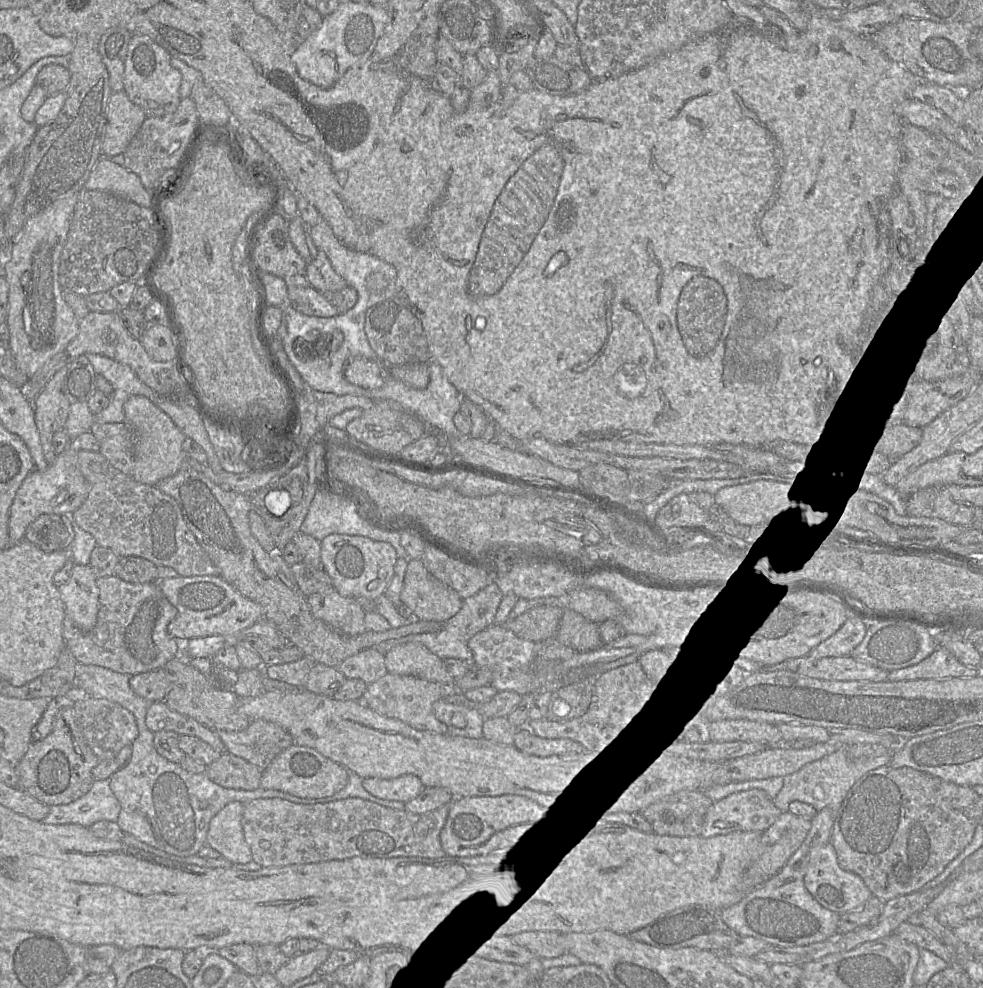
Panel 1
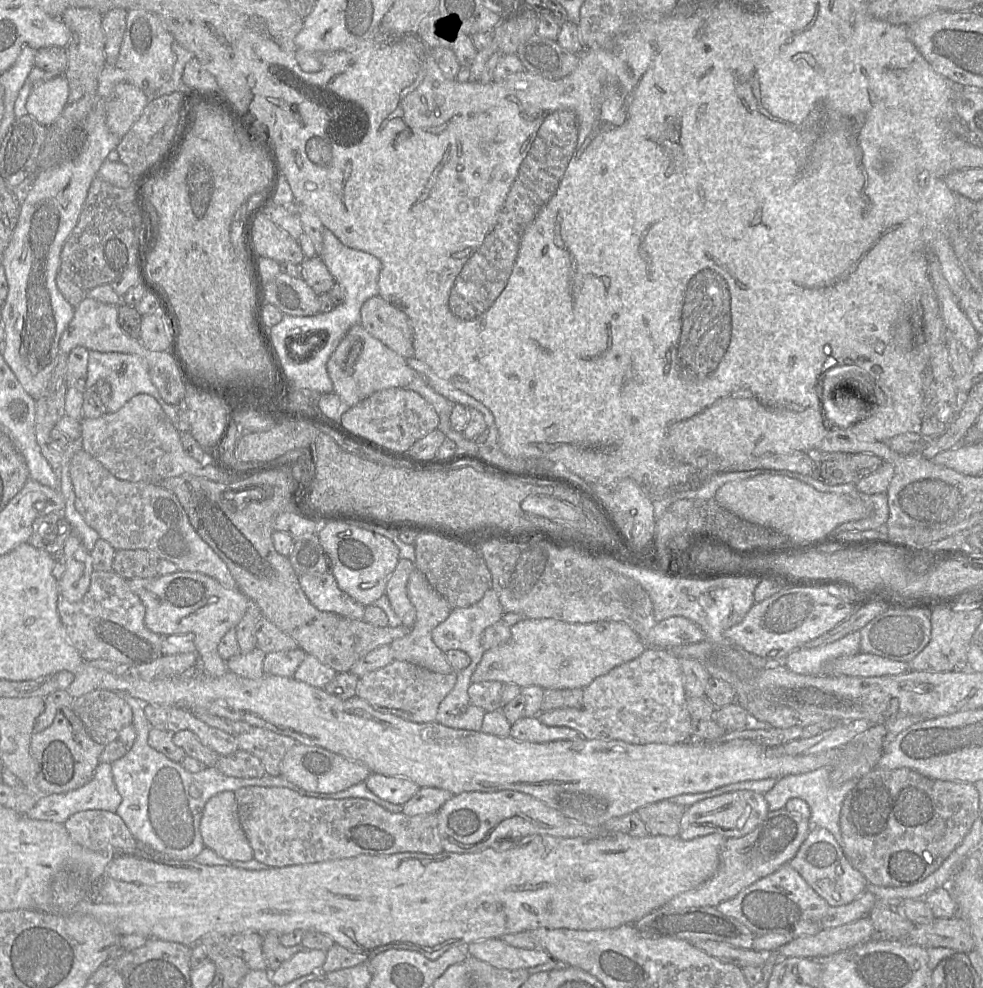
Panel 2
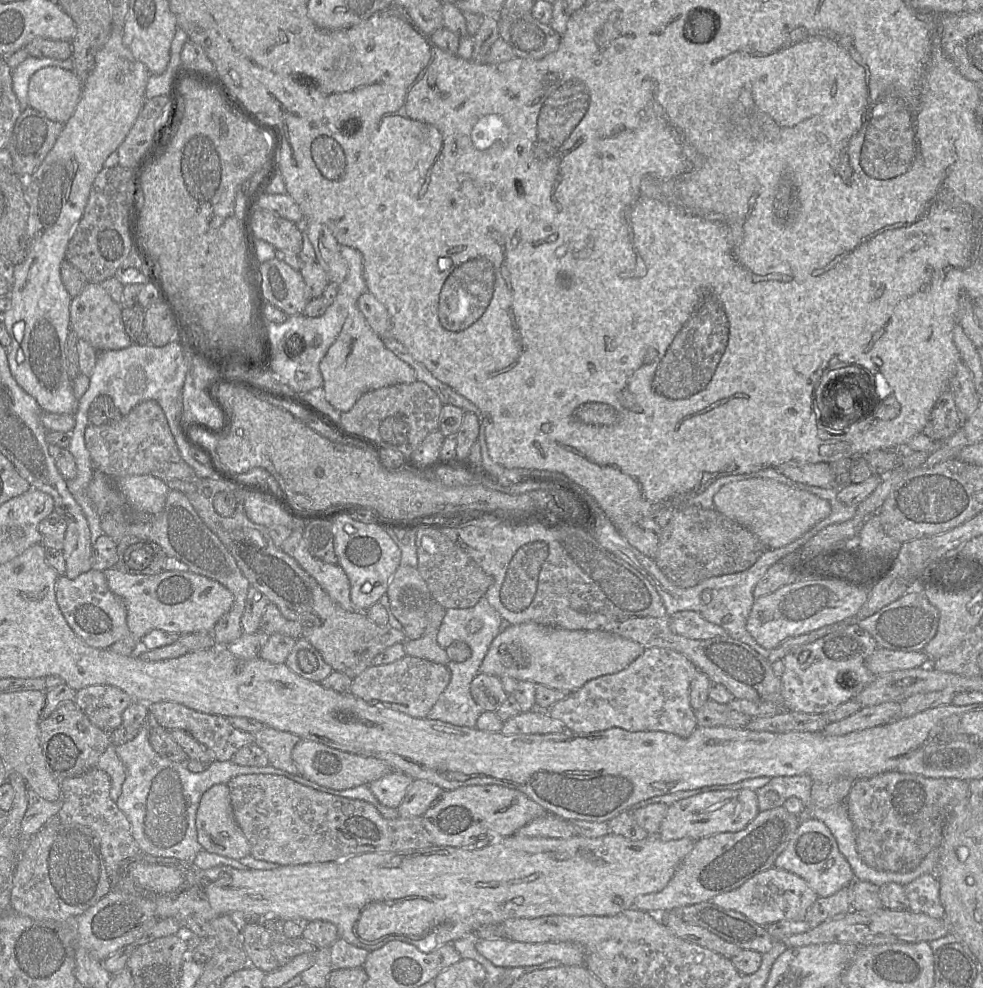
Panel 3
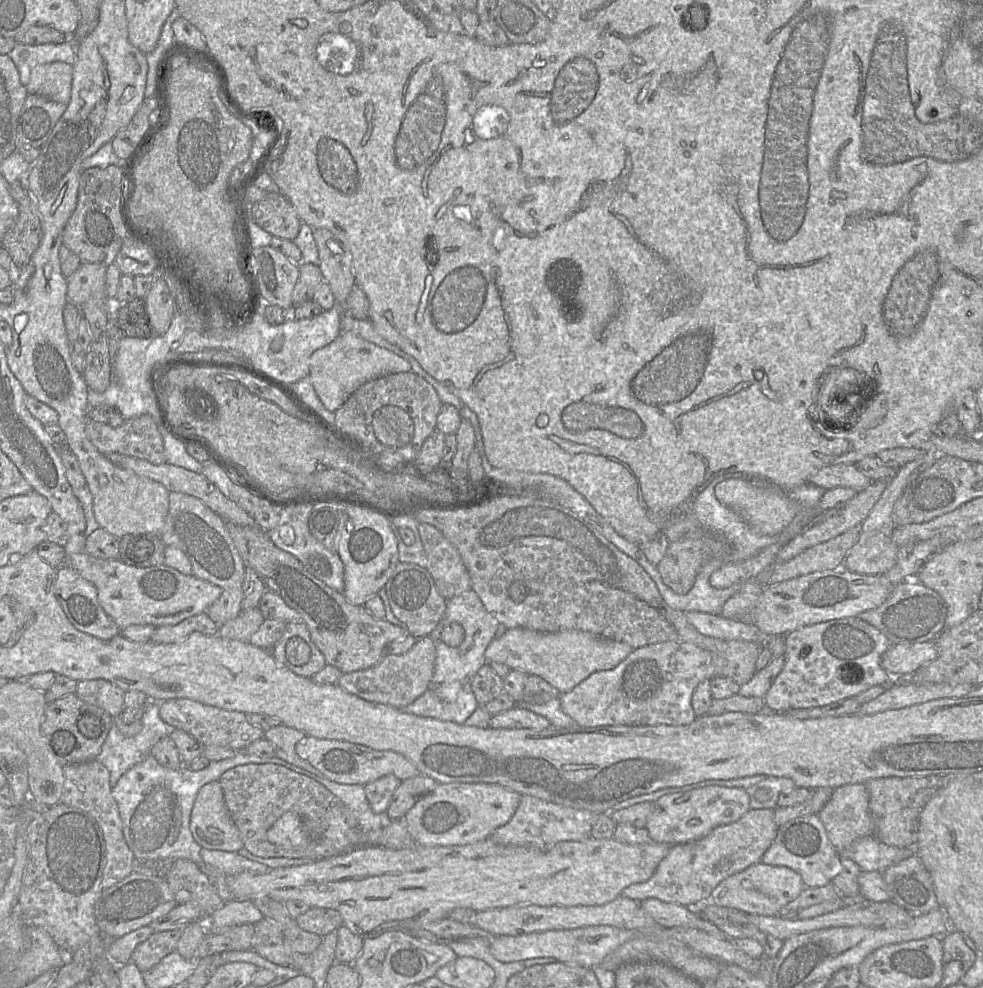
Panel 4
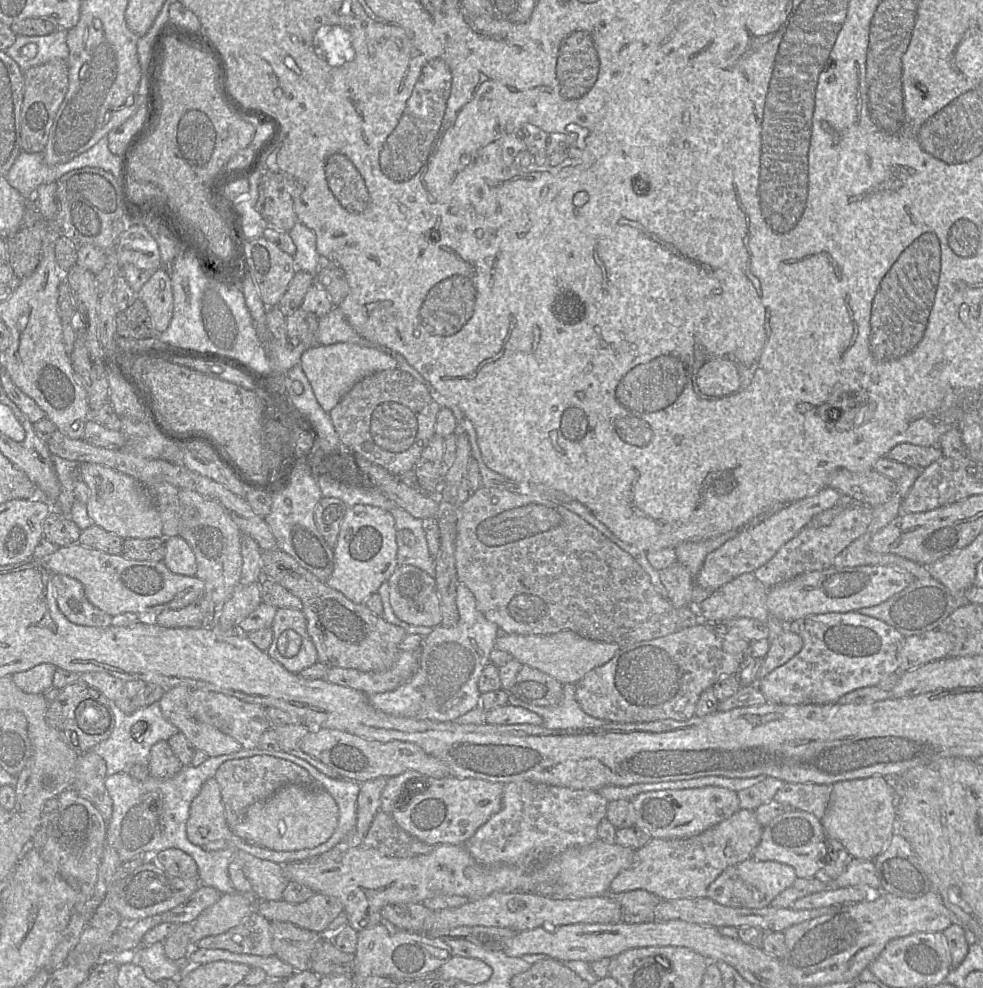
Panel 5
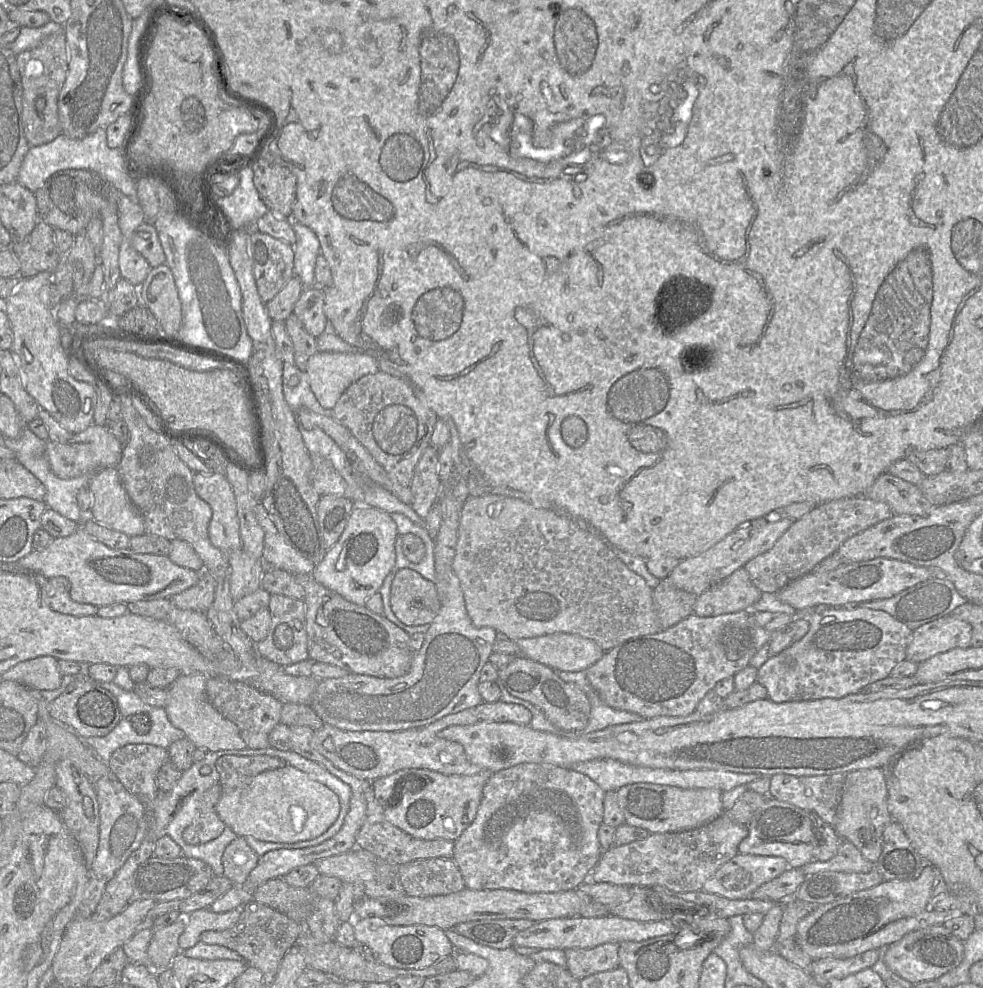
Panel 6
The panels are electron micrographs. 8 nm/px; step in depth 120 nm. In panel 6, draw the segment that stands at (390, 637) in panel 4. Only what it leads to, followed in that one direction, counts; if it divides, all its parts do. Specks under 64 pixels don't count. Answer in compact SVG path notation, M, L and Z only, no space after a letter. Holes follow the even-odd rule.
M294 575L304 589L307 648L309 659L335 665L353 674L379 678L396 678L406 674L414 653L410 650L410 635L389 621L384 615L375 614L366 606L358 606L339 594L317 583L311 575Z

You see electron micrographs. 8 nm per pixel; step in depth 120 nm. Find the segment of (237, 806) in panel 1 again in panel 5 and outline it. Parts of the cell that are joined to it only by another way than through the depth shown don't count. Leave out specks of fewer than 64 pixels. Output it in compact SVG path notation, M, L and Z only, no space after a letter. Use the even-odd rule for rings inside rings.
M214 777L204 783L191 803L187 837L199 846L221 839L231 841L234 837L226 820L220 785Z

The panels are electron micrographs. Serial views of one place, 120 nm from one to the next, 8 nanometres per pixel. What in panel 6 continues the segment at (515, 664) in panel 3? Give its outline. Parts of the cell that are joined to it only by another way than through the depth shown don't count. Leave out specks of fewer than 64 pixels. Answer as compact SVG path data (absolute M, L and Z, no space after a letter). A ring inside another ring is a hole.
M569 633L521 638L515 642L519 653L528 659L568 672L587 670L605 653L593 640Z

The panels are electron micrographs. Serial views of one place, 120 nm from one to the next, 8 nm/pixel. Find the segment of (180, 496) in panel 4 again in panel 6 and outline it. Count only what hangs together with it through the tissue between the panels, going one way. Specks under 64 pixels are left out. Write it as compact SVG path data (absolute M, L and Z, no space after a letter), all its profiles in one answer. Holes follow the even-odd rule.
M194 472L194 488L212 510L208 536L213 546L226 555L241 549L239 520L232 488L224 474Z

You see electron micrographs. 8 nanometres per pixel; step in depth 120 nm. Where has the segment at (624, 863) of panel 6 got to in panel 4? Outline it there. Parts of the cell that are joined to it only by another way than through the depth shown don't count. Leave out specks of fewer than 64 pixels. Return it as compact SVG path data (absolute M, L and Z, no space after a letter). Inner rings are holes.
M750 809L737 821L719 826L697 840L670 845L669 852L660 861L652 877L627 886L621 896L638 902L656 898L685 907L708 903L713 889L721 881L761 862L777 830L773 809Z

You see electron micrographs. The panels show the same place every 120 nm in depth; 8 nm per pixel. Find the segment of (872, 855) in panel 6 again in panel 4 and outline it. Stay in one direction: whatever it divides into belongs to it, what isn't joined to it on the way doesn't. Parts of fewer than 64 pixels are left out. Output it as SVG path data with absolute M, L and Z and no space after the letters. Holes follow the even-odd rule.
M848 784L834 789L829 801L817 815L838 851L844 850L858 838L874 836L874 821L869 811L869 794L865 784Z

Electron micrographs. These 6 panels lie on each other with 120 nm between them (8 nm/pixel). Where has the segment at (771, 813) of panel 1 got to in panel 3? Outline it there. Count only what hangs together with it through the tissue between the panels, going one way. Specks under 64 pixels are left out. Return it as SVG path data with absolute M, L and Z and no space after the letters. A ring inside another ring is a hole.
M751 789L702 792L668 805L658 836L664 841L691 838L698 841L722 832L742 830L759 813L756 792Z

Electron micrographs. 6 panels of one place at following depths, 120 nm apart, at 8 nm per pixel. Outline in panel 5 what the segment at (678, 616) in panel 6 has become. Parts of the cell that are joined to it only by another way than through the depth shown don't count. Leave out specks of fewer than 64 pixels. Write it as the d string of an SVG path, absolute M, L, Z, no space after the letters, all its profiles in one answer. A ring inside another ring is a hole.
M676 562L659 571L660 580L667 591L667 600L677 608L692 606L694 577L682 564Z

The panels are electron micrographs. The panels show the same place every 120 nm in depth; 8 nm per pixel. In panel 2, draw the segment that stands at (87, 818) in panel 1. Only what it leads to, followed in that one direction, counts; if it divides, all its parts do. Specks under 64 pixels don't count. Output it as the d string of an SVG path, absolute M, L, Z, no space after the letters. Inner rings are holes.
M99 763L92 779L76 790L59 794L39 795L36 805L25 814L34 820L51 821L64 824L70 816L86 810L104 810L116 813L122 802L122 796L116 789L112 767L109 763Z

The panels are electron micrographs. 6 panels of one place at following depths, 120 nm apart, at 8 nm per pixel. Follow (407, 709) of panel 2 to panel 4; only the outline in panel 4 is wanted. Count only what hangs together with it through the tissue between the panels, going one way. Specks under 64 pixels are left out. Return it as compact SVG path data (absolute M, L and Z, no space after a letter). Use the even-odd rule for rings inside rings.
M425 636L417 639L414 646L404 654L384 655L377 664L370 668L343 673L338 685L366 701L404 710L427 690L434 674L435 658L435 642L430 636Z

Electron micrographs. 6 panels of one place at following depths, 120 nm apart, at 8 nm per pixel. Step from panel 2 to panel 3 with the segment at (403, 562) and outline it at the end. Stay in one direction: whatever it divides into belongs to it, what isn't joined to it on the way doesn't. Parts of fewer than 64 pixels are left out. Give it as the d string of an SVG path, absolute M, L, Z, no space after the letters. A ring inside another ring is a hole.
M400 565L386 594L392 613L403 625L407 640L420 638L427 626L426 614L433 597L416 567Z

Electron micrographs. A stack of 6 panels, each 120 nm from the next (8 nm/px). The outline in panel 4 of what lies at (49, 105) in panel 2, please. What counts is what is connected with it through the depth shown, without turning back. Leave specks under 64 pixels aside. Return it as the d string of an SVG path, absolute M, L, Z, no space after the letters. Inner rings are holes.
M65 62L37 65L31 72L27 91L68 105L71 98L73 67Z

